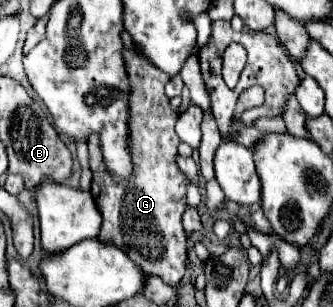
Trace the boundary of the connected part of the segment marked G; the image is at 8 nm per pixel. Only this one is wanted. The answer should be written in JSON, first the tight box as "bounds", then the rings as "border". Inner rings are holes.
{"bounds":[89,48,187,286],"border":[[[125,48],[123,56],[131,82],[129,140],[135,178],[129,184],[115,184],[105,170],[99,138],[89,138],[89,168],[93,172],[91,194],[103,216],[101,232],[97,238],[123,250],[145,274],[157,274],[165,284],[177,286],[185,274],[187,264],[187,234],[181,226],[181,216],[187,208],[185,176],[175,164],[179,146],[175,120],[179,112],[173,112],[169,108],[169,98],[165,96],[165,84],[169,82],[169,76],[157,70],[157,66],[153,66],[147,58],[143,58],[137,48]]]}

